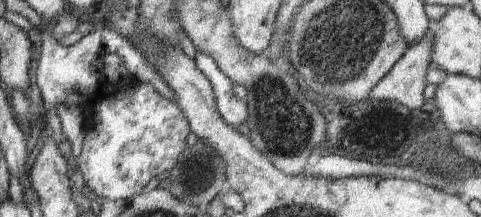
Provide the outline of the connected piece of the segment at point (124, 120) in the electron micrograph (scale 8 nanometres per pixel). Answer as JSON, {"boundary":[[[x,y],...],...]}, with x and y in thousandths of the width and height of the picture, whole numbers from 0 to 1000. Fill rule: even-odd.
{"boundary":[[[100,138],[85,157],[87,221],[75,336],[75,387],[91,479],[100,488],[160,479],[177,516],[175,645],[158,774],[170,797],[179,857],[193,894],[227,926],[260,926],[279,899],[291,899],[299,862],[328,802],[358,783],[378,691],[387,682],[387,627],[397,604],[385,525],[368,475],[343,456],[316,382],[287,382],[279,364],[245,392],[231,392],[214,341],[216,244],[212,143],[195,143],[152,207],[129,207],[110,175]],[[283,382],[287,415],[274,424]]]}

